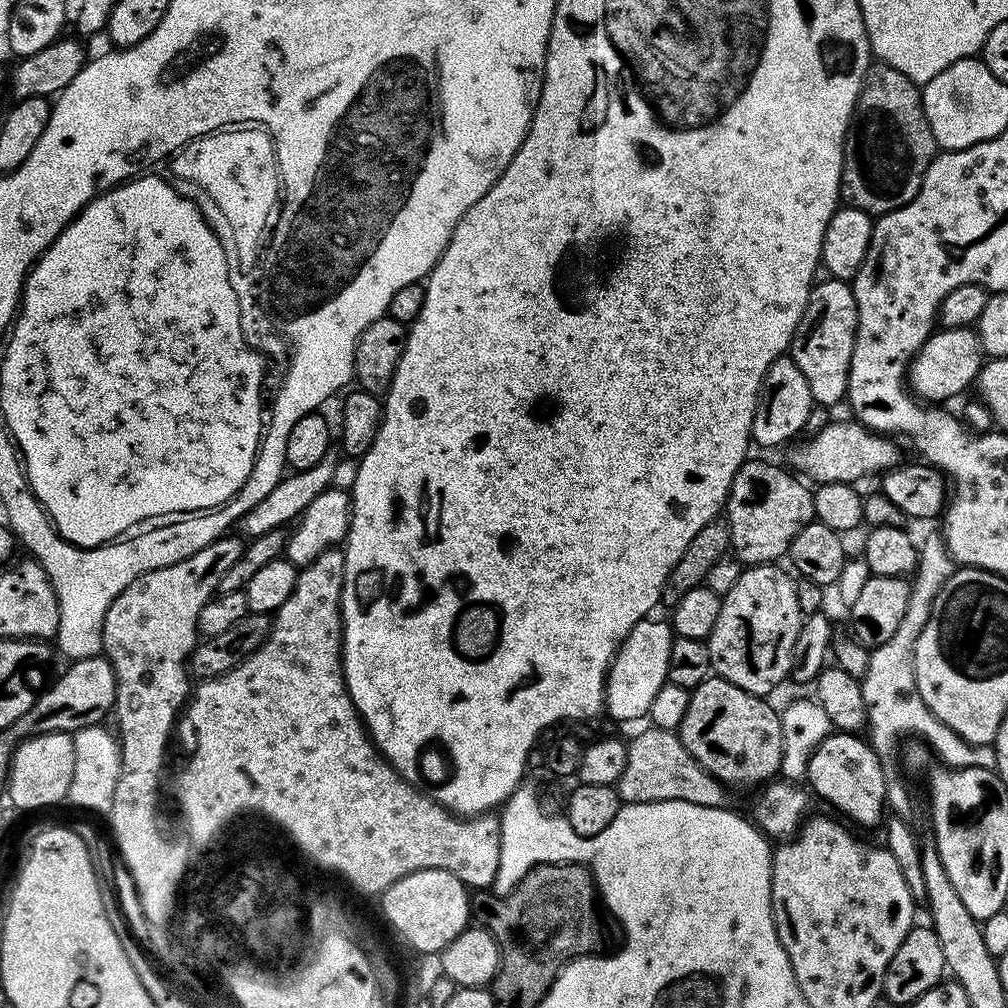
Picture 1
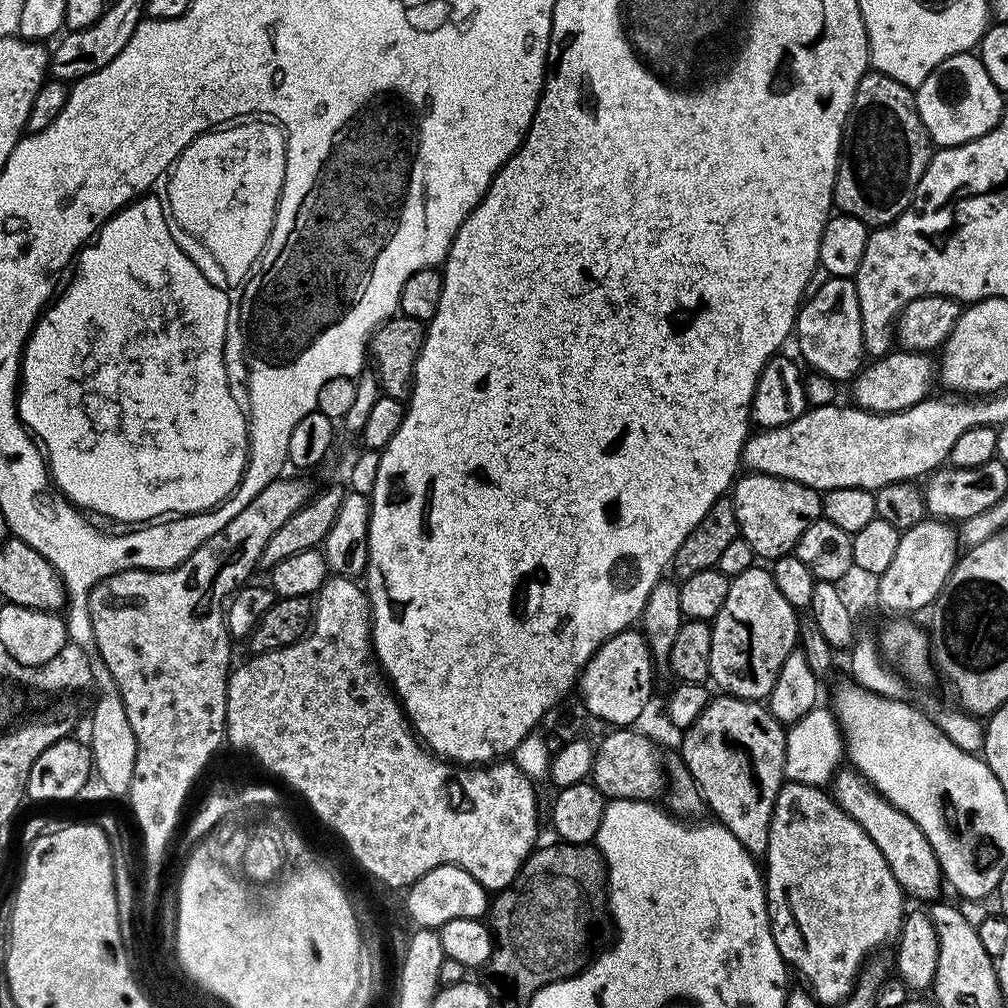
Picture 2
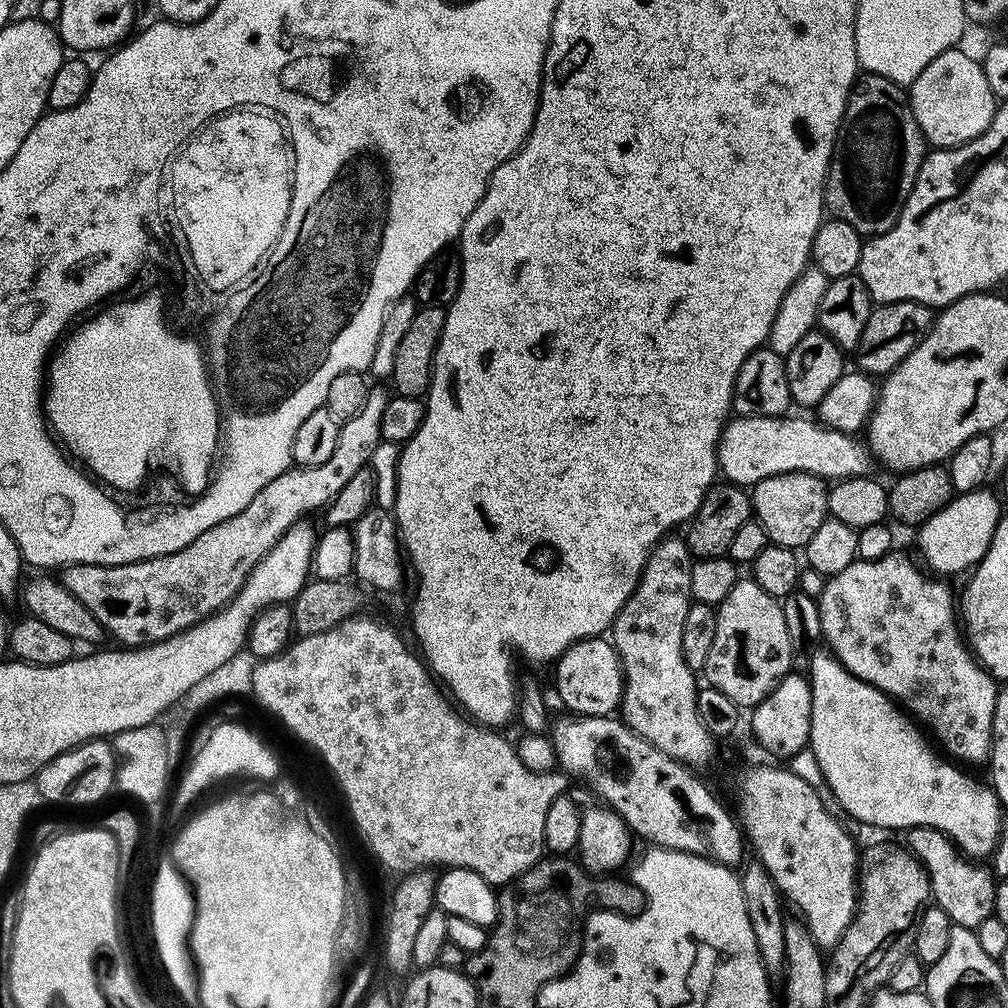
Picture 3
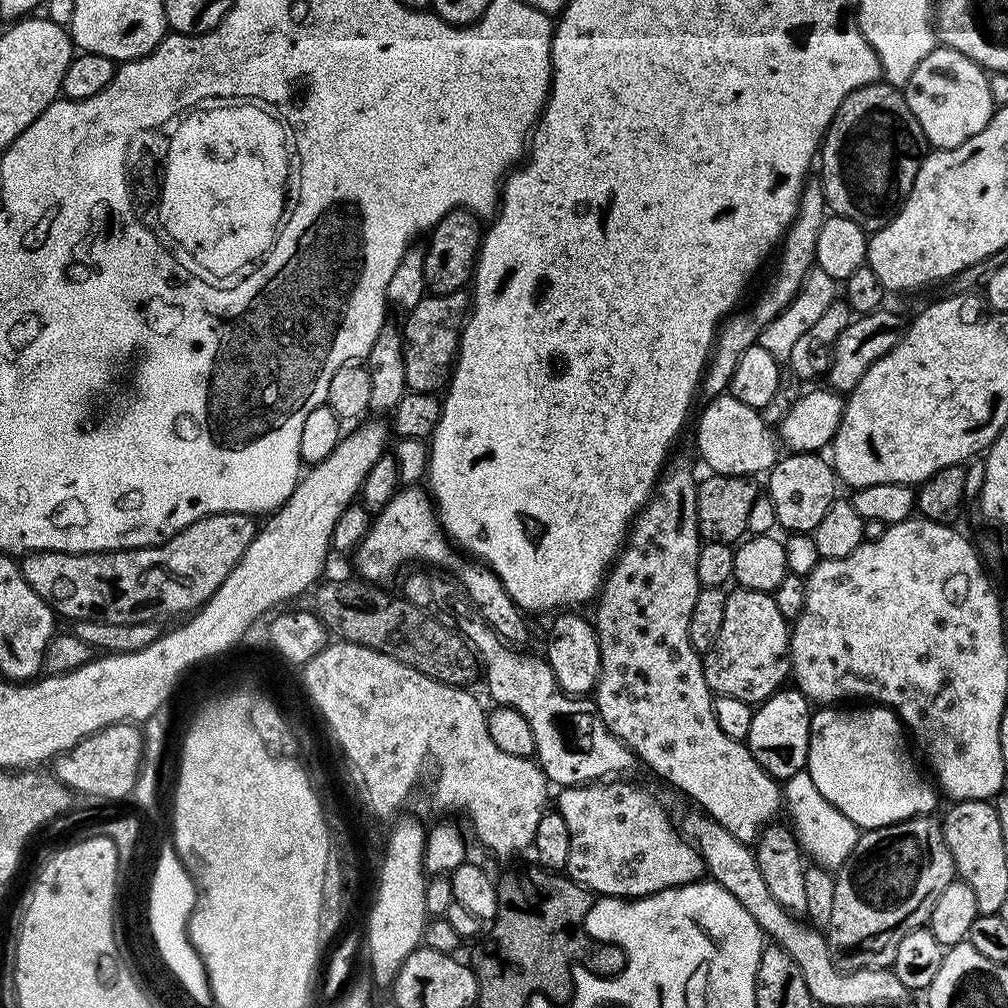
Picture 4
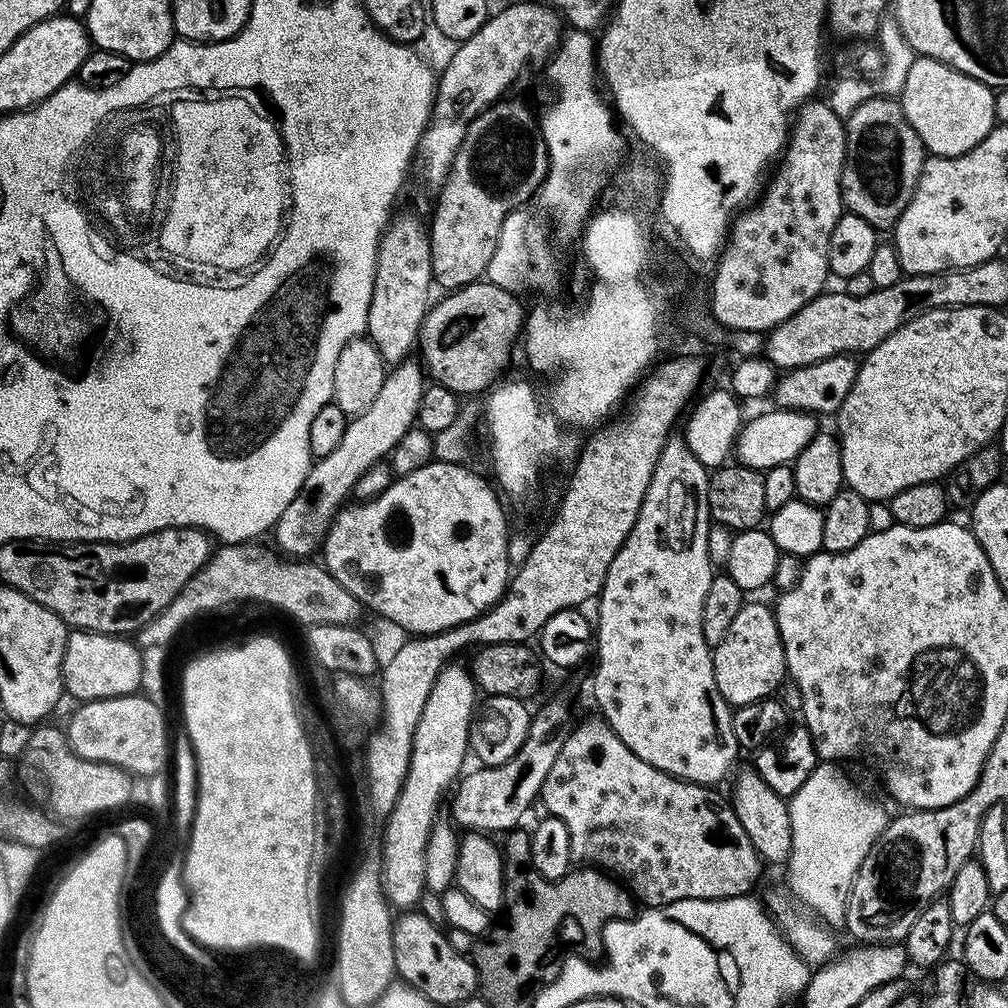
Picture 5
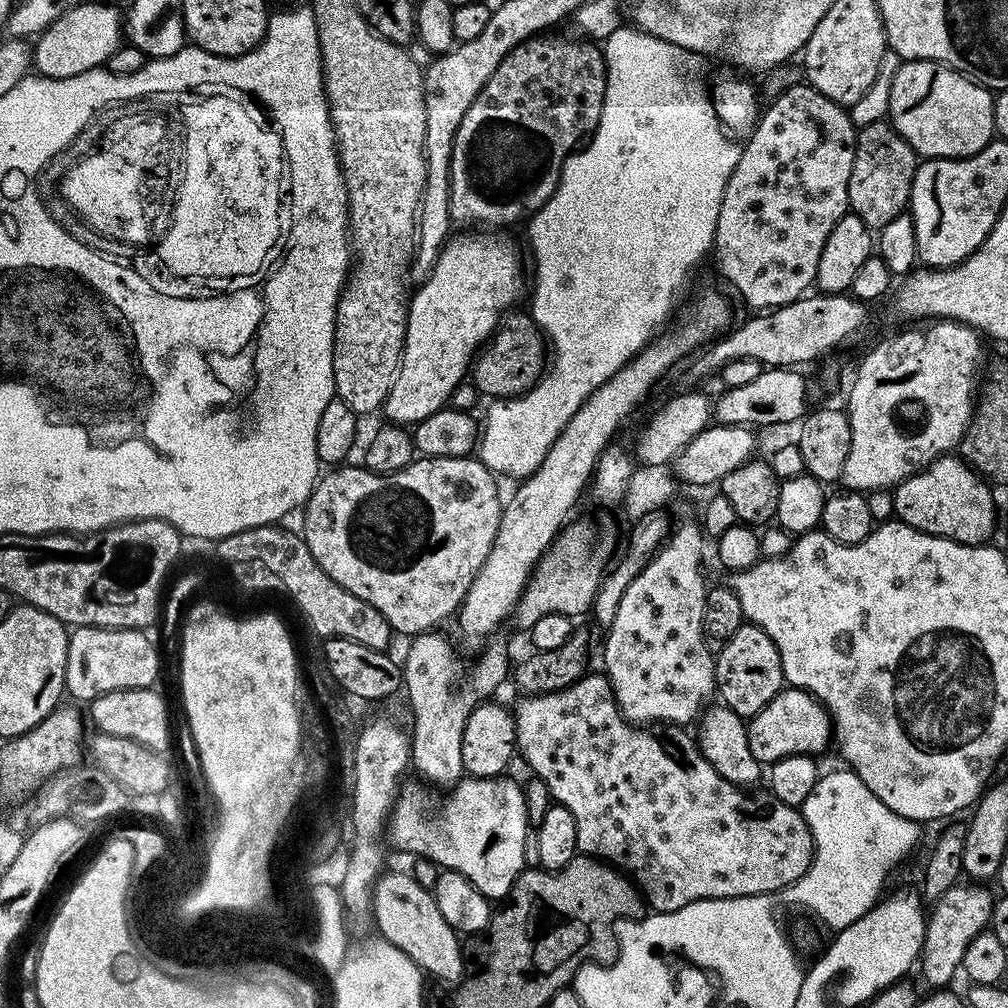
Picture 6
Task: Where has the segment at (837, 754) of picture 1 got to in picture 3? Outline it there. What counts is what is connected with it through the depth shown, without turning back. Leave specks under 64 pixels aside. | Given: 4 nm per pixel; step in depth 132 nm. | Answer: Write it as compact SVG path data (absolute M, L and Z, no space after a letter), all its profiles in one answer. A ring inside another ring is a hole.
M912 826L907 829L907 851L919 860L928 876L928 887L935 907L946 910L953 925L958 928L978 929L982 922L994 916L996 876L987 867L973 862L963 855L951 838L933 828Z

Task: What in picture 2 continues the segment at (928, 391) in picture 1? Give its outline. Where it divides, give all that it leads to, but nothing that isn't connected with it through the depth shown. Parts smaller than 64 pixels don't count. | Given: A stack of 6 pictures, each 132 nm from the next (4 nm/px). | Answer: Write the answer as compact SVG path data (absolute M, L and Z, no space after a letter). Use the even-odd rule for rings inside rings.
M893 350L887 356L875 357L865 363L862 371L851 381L851 403L867 412L904 412L922 402L934 384L934 360L923 352Z

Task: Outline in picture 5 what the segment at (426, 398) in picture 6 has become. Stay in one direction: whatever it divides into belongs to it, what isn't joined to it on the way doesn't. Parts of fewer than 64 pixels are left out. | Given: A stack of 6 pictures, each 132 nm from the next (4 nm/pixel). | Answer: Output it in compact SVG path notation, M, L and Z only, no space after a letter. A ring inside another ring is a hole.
M409 358L402 364L395 365L385 375L382 390L378 390L378 398L370 402L370 410L360 416L349 419L346 434L342 434L342 442L338 442L330 454L319 457L309 468L294 502L282 510L276 520L275 547L289 558L308 558L312 551L319 549L324 542L332 519L340 511L342 505L352 496L352 487L370 466L381 463L398 446L398 438L406 434L416 424L418 402L422 402L422 394L426 387L426 373L415 359Z

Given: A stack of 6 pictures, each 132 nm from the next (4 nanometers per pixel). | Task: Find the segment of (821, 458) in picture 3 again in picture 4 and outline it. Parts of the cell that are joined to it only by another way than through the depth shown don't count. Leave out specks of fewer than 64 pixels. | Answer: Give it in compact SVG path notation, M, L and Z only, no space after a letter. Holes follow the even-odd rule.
M731 394L716 396L703 406L704 413L696 424L696 448L708 463L707 471L717 476L751 477L752 472L767 473L778 459L778 440L760 417L763 415Z

